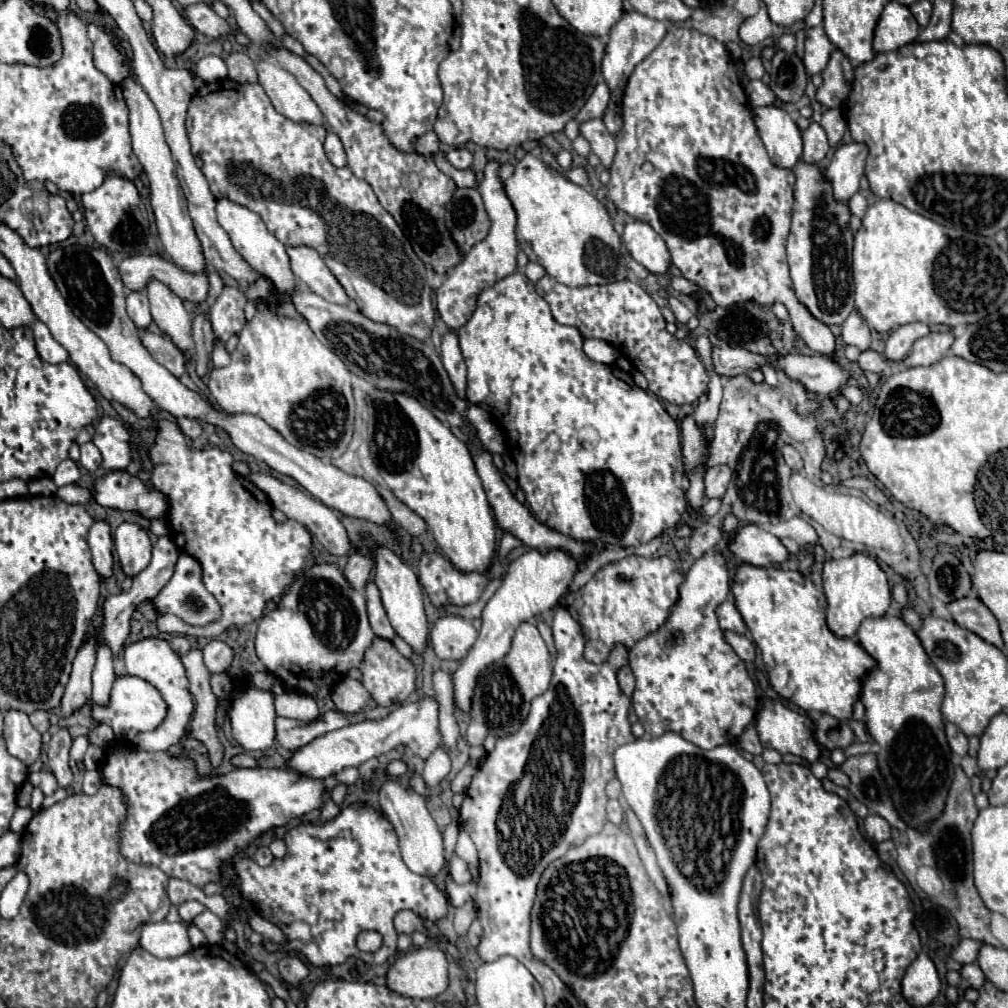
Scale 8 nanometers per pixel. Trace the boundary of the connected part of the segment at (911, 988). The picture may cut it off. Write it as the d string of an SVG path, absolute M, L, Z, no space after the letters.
M919 953L903 977L903 997L913 1007L923 1007L939 995L939 989L941 981L935 963L925 953Z

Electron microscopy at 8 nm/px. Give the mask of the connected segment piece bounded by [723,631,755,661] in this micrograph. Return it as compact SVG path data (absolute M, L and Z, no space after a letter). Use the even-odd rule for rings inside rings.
M723 631L723 637L725 637L725 641L733 647L733 651L735 651L743 661L753 661L753 659L755 659L755 647L753 647L753 643L751 643L745 635Z

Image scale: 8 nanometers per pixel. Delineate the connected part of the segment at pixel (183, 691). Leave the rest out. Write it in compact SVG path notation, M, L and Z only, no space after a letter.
M149 637L149 639L141 639L137 643L131 643L125 649L123 659L125 659L125 665L127 665L127 673L137 675L137 677L149 681L153 687L157 687L161 691L161 697L165 699L165 703L168 705L166 718L161 725L155 731L139 733L135 737L133 745L137 749L143 749L143 751L149 751L149 753L167 751L171 745L179 742L183 736L183 731L185 731L185 725L188 725L191 713L193 713L193 699L191 699L191 693L189 693L189 681L185 677L185 667L181 663L179 655L171 649L169 641L159 639L159 637Z

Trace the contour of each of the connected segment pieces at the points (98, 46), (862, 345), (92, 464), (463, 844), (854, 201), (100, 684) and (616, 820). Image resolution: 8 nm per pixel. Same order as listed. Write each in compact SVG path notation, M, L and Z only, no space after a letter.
M95 23L89 25L89 39L93 41L93 63L95 67L107 75L113 83L121 83L127 77L127 67L123 63L123 55L113 47L107 39L105 31Z
M853 311L845 323L843 323L843 331L841 331L841 339L847 343L847 345L857 345L861 351L869 349L871 345L871 331L869 327L865 325L865 319Z
M91 441L81 445L81 465L87 471L95 471L101 465L101 451Z
M465 831L459 833L459 841L457 841L455 853L457 853L463 861L467 861L467 863L471 863L471 865L477 865L477 849L475 849L473 841L469 839L469 835L467 835Z
M855 193L851 199L849 199L849 207L851 207L851 213L857 215L857 217L863 217L865 211L867 211L867 201L863 195Z
M101 645L97 649L97 661L95 661L95 669L93 669L93 703L107 705L113 681L115 681L113 653L107 645Z
M611 799L607 803L607 819L613 823L613 825L621 825L623 823L623 807L617 799Z

